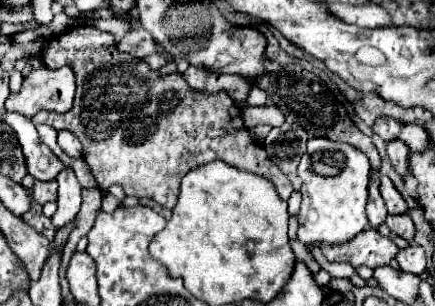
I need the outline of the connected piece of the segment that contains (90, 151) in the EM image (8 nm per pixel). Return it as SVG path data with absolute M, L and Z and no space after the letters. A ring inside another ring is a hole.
M77 26L77 28L67 30L65 34L49 40L47 46L41 50L43 62L47 64L47 68L71 66L75 70L79 86L77 86L73 108L69 112L65 112L65 114L37 112L31 118L33 124L43 122L43 124L53 126L55 130L65 128L81 140L83 160L91 168L99 190L109 190L113 184L119 184L127 196L151 198L165 208L173 208L177 202L177 194L179 194L179 182L189 170L203 166L207 162L213 162L213 160L223 160L223 162L231 164L233 168L253 172L253 174L263 176L269 182L273 182L281 200L287 200L291 196L291 192L293 192L291 182L269 160L263 146L257 144L249 136L249 132L241 120L241 110L227 92L207 94L207 92L193 90L191 86L187 86L187 82L181 78L179 72L159 76L159 72L151 70L139 58L117 52L115 42L117 40L111 34L101 32L93 26Z

